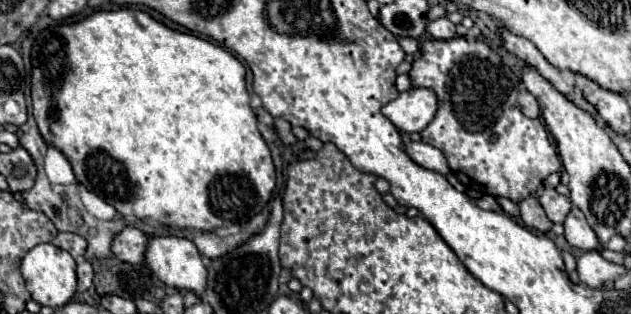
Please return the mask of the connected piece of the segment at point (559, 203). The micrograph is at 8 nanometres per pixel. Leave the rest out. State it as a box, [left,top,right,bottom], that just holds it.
[538,188,572,222]

